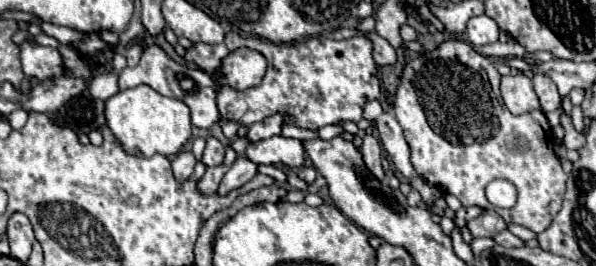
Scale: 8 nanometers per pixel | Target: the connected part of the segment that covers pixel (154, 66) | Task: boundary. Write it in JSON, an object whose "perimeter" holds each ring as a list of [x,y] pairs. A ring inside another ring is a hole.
{"perimeter":[[[148,45],[144,49],[144,53],[142,53],[140,63],[136,67],[122,69],[118,73],[118,85],[120,85],[120,89],[128,89],[128,87],[136,87],[136,85],[148,85],[154,91],[158,91],[160,95],[184,101],[190,107],[190,111],[192,111],[192,125],[196,125],[200,129],[208,129],[220,119],[218,107],[216,107],[216,85],[214,85],[214,79],[208,73],[200,71],[200,69],[188,69],[184,65],[178,65],[158,45]]]}

